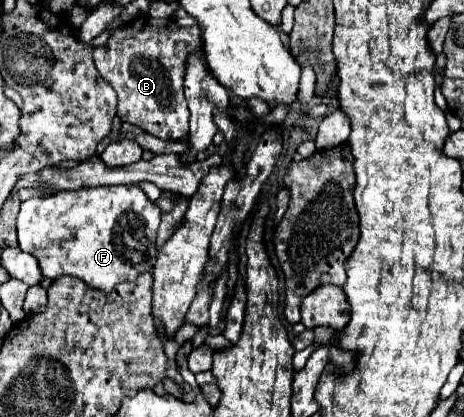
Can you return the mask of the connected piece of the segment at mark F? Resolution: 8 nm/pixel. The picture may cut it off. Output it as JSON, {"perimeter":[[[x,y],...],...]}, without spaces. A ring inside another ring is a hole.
{"perimeter":[[[138,185],[84,187],[76,191],[58,191],[48,197],[32,197],[22,203],[18,213],[18,247],[34,255],[46,277],[56,279],[72,275],[86,285],[110,291],[114,285],[136,279],[140,271],[150,271],[156,261],[156,233],[162,211],[146,197]]]}

